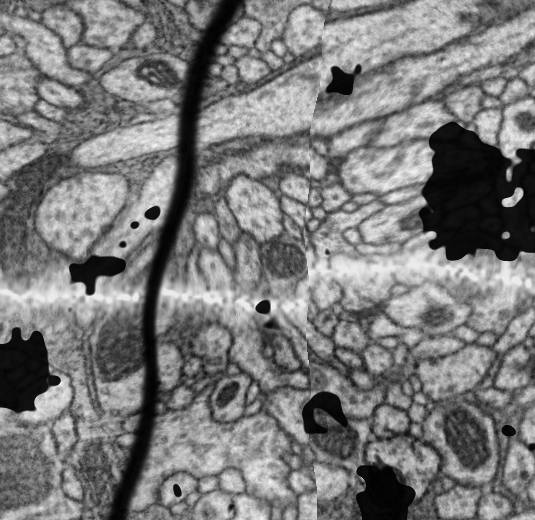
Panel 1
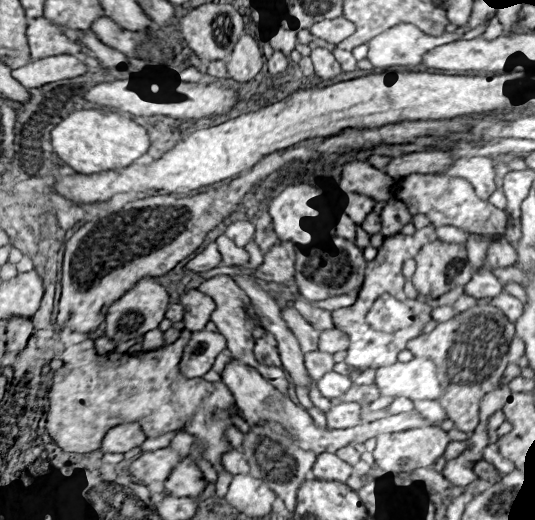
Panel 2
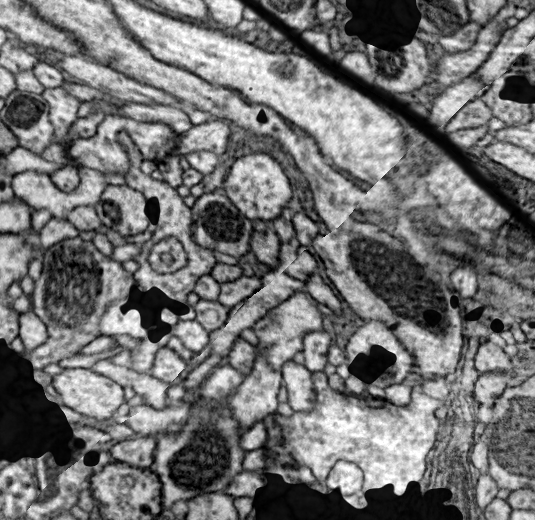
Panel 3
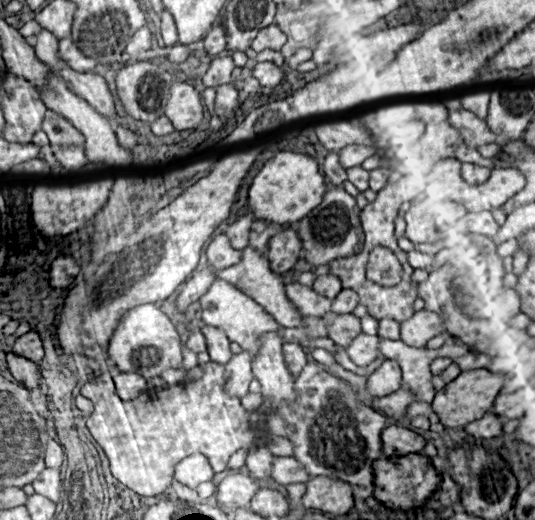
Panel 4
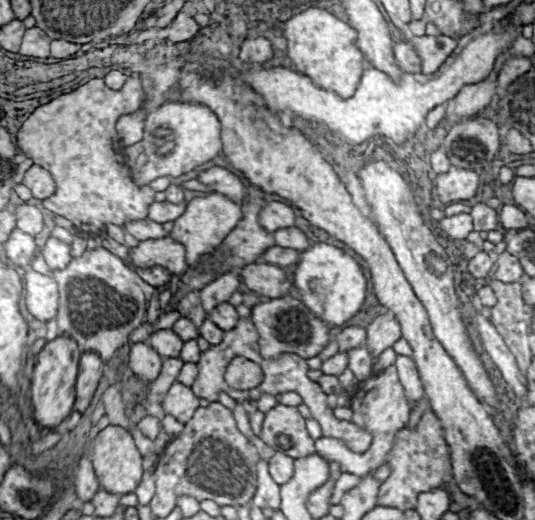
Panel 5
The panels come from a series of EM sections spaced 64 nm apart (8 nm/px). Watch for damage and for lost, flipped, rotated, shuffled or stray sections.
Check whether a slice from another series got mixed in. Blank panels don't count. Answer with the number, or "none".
none

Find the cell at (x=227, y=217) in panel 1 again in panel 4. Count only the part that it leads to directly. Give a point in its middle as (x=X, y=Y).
(x=260, y=239)

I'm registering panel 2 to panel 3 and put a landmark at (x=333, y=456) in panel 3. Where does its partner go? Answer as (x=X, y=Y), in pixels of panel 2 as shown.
(x=148, y=414)

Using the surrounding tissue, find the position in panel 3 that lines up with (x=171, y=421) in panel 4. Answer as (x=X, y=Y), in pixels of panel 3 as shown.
(x=362, y=429)

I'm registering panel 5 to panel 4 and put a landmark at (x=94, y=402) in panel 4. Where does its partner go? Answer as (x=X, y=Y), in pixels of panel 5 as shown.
(x=117, y=89)

